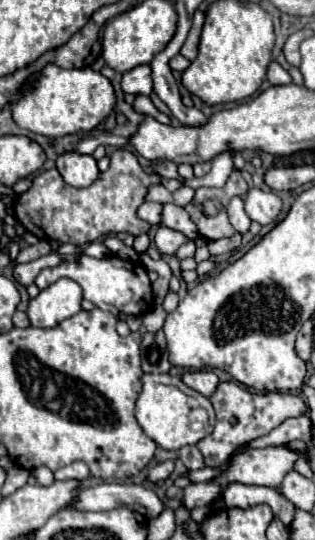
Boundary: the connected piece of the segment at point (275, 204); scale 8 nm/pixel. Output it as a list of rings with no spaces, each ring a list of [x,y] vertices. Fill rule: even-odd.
[[[249,190],[245,196],[245,212],[251,220],[263,224],[271,224],[277,220],[281,212],[281,198],[273,192],[263,192],[263,190]]]

